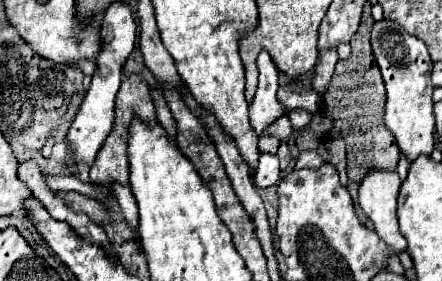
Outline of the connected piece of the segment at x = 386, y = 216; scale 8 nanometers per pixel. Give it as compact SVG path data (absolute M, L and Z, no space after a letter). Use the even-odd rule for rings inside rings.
M369 171L369 175L365 175L365 179L359 185L359 205L365 211L365 215L373 221L379 237L393 249L393 253L407 251L407 239L399 233L399 225L397 225L399 187L401 187L401 179L395 171Z

